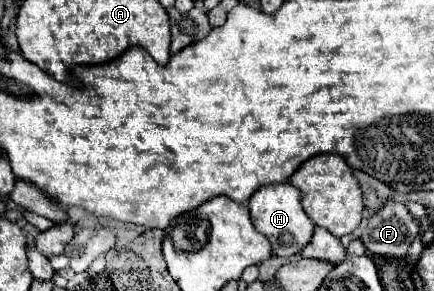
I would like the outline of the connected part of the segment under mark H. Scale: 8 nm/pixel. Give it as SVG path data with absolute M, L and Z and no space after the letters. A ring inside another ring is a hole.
M290 182L258 188L258 192L254 192L254 196L250 198L248 206L250 206L254 226L258 226L258 232L262 232L270 240L272 254L288 258L292 254L302 252L308 246L314 232L314 224L302 210L300 192Z

